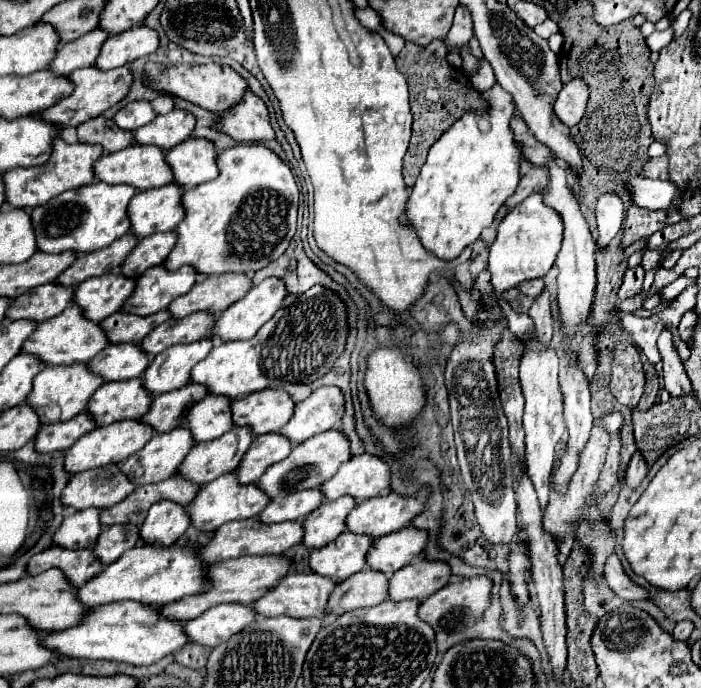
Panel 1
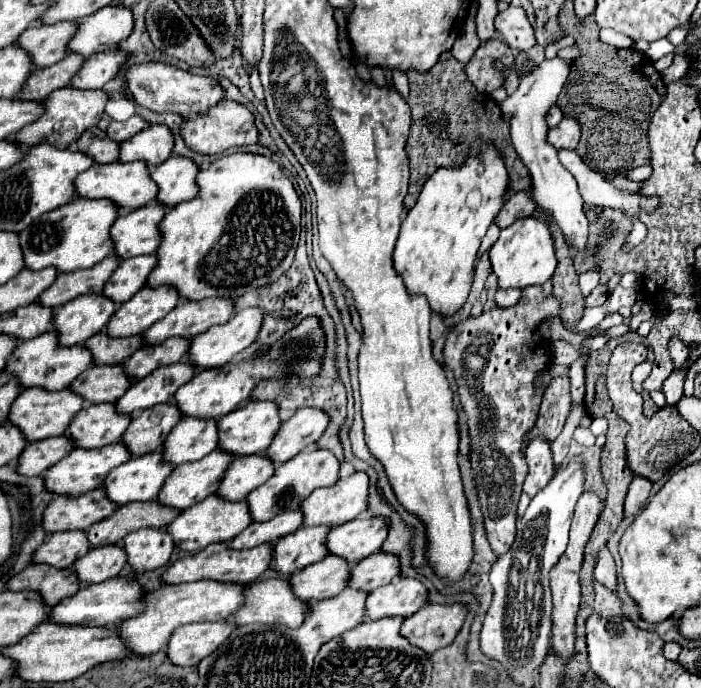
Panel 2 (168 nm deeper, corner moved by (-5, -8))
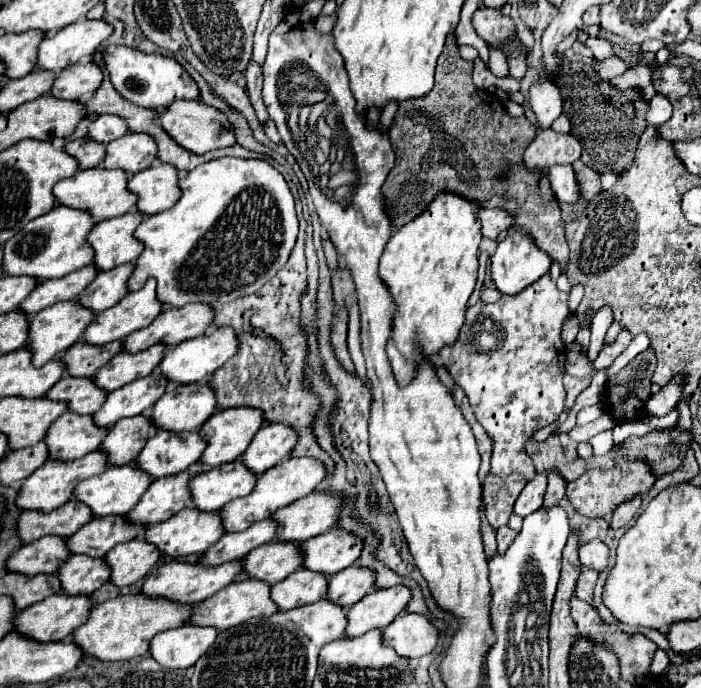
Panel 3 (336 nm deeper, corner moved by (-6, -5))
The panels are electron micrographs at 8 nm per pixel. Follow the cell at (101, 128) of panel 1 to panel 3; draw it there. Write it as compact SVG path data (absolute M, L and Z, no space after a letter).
M80 138L80 140L72 140L64 146L64 152L68 152L72 158L78 160L80 170L86 168L96 168L102 164L106 148L90 138Z

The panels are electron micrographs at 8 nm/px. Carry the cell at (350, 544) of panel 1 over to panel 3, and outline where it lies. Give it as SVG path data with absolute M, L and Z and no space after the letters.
M300 568L292 572L286 580L274 584L270 588L270 596L280 610L290 610L322 600L322 594L326 592L326 582L326 576Z

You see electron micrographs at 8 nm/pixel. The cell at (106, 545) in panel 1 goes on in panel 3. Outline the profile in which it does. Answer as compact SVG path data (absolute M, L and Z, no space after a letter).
M70 556L60 568L58 578L62 584L62 592L68 596L92 594L110 578L110 568L100 558L88 556Z

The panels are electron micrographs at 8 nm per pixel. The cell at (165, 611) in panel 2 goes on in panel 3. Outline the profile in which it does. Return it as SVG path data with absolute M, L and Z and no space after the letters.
M144 594L136 596L118 596L114 600L106 600L96 604L90 610L88 620L74 630L72 642L80 644L86 656L92 656L102 662L118 662L118 660L132 660L136 656L144 656L150 648L152 636L158 632L178 628L188 622L192 606L180 606L170 600L156 600Z

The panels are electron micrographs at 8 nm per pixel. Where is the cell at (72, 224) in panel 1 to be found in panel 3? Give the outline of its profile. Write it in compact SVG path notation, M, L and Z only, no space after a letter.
M56 206L50 212L28 222L16 236L4 244L2 270L6 276L32 276L38 282L50 278L62 278L78 268L92 264L94 250L86 242L86 234L94 226L94 220L86 212L74 208Z

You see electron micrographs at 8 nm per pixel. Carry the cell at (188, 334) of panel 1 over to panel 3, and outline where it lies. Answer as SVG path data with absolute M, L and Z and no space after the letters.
M164 344L150 346L148 350L142 350L136 354L120 352L118 356L114 356L114 360L110 360L106 366L102 366L94 374L92 380L104 392L118 390L118 388L126 386L128 382L134 382L138 378L152 374L162 360L162 352L164 352Z

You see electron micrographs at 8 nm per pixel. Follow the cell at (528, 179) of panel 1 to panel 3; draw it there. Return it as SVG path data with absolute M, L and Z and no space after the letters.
M482 208L478 212L478 220L482 224L482 236L484 238L490 238L490 240L496 240L500 232L508 230L510 224L512 224L512 216L506 212L506 210L500 210L500 208Z

